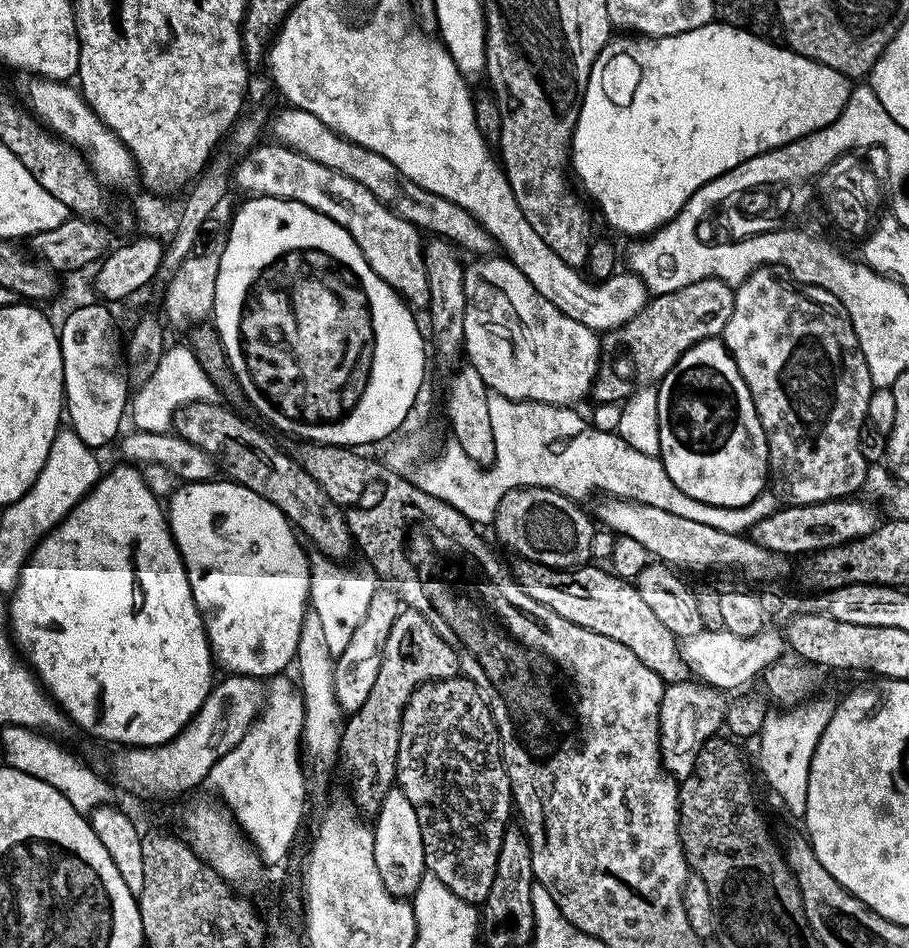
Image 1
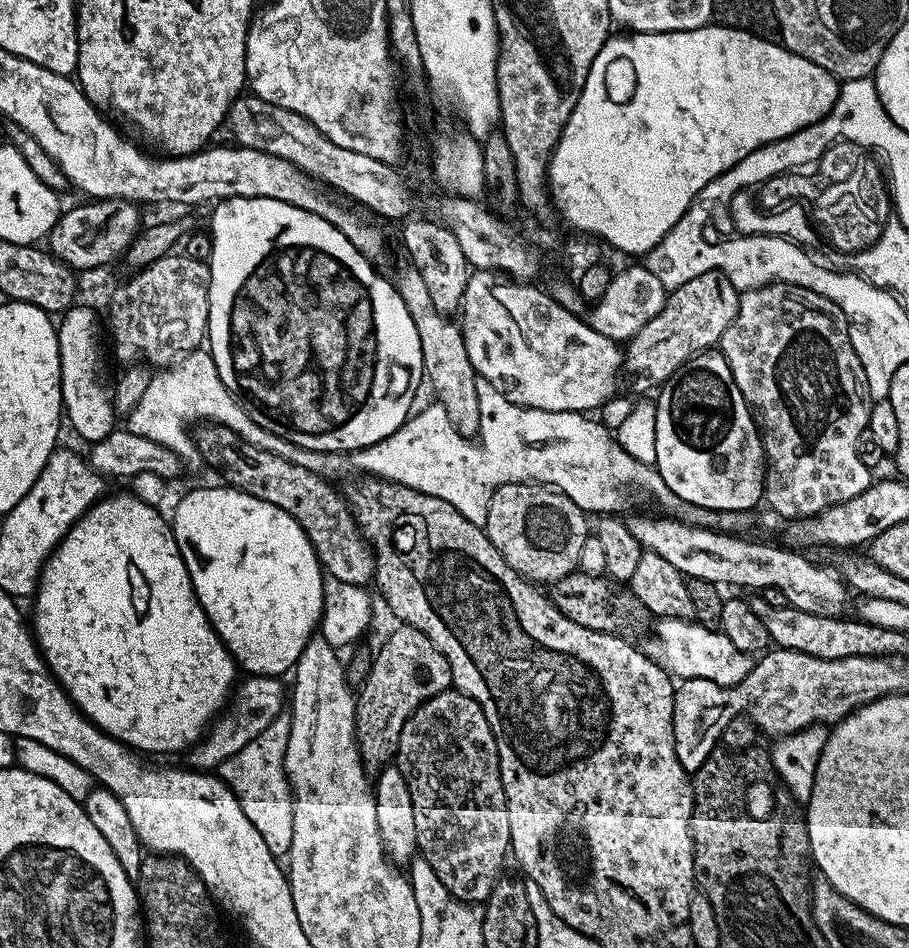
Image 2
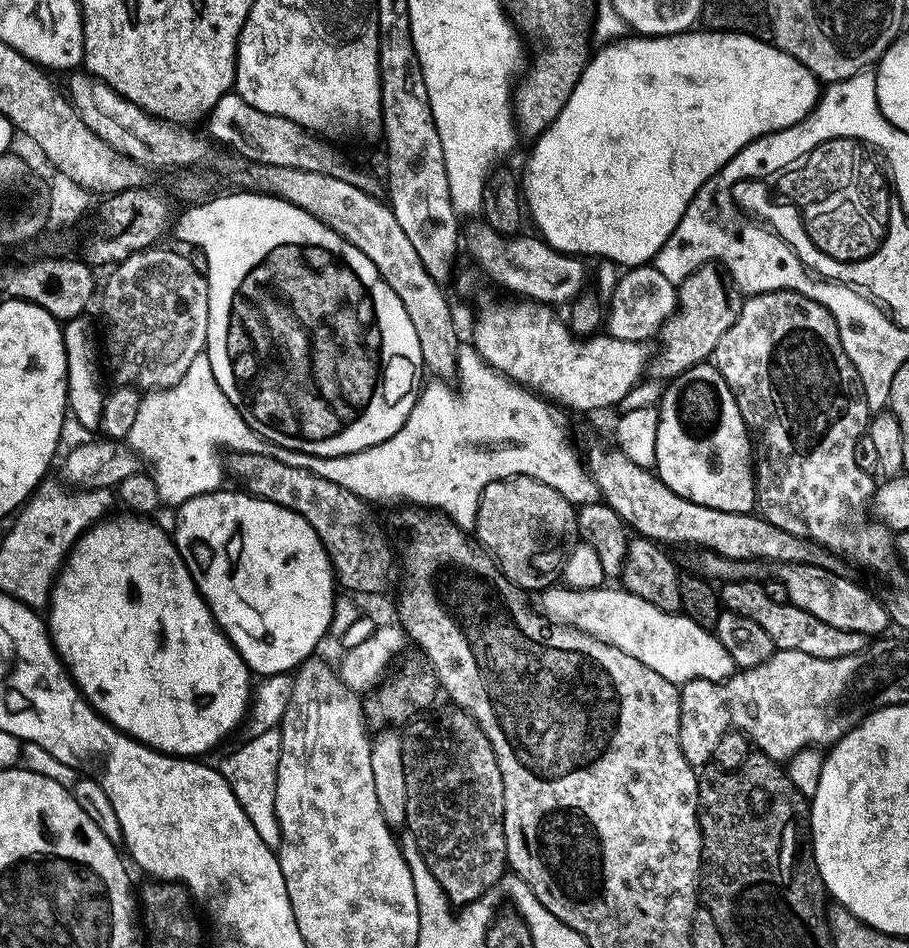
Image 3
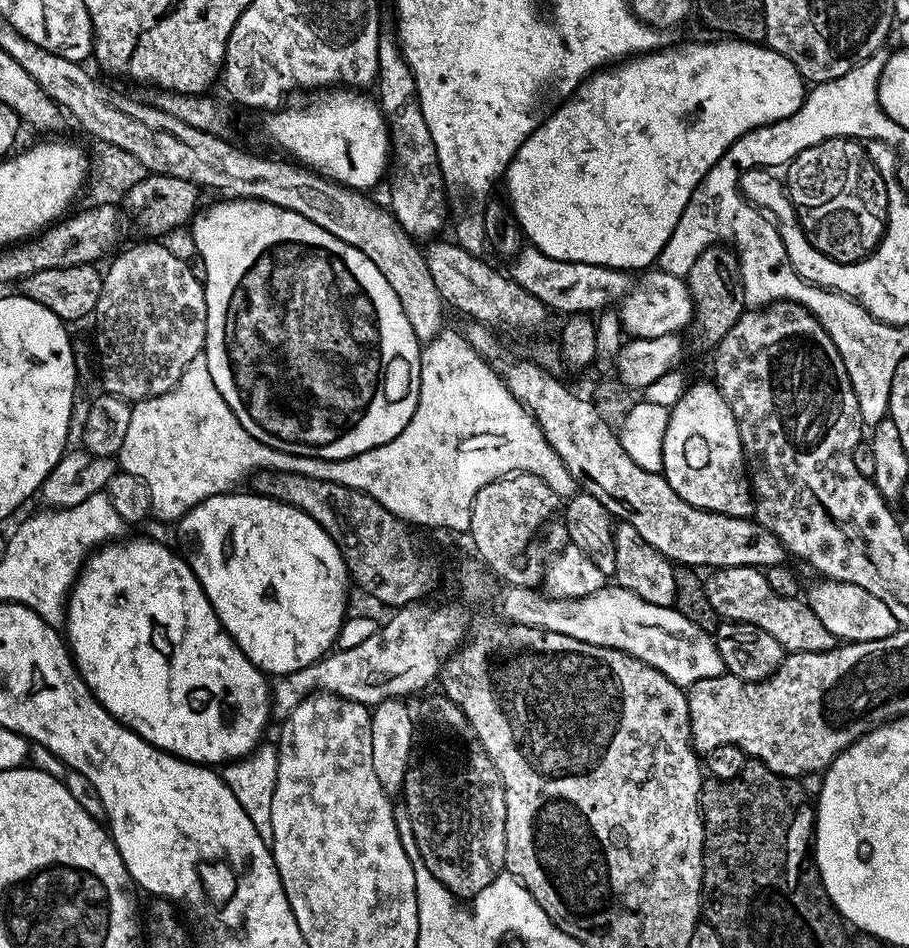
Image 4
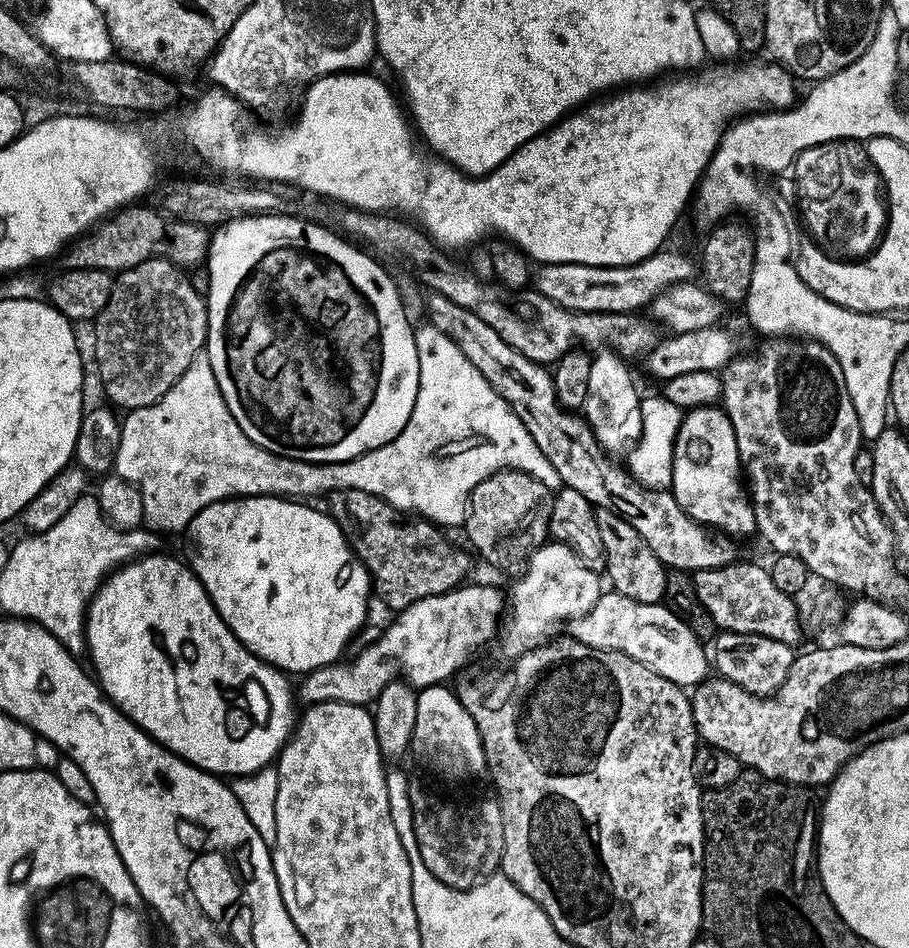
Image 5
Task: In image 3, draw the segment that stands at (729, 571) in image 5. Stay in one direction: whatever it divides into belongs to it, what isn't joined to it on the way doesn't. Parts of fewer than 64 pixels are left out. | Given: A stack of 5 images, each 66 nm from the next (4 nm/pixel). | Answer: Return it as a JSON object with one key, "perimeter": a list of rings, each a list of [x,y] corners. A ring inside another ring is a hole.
{"perimeter":[[[755,579],[727,581],[719,589],[718,595],[721,605],[727,611],[742,614],[758,622],[758,626],[762,626],[762,630],[770,634],[773,645],[780,650],[798,650],[814,658],[846,658],[846,654],[858,654],[870,643],[869,637],[858,634],[854,630],[838,630],[838,626],[826,626],[822,618],[814,618],[814,614],[806,614],[806,610],[794,606],[791,602],[783,604],[766,598],[763,583]]]}

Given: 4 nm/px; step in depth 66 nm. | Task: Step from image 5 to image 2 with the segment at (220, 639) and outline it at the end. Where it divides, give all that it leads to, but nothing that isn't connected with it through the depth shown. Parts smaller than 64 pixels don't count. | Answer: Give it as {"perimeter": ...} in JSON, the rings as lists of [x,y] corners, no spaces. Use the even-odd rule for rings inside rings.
{"perimeter":[[[128,490],[118,493],[117,496],[111,496],[111,494],[108,494],[97,500],[96,503],[93,504],[92,509],[89,510],[89,512],[87,512],[87,514],[81,518],[77,524],[72,525],[70,531],[68,531],[62,538],[62,542],[59,546],[53,550],[52,555],[44,561],[44,571],[40,573],[40,579],[34,593],[36,609],[33,610],[32,616],[30,612],[30,631],[39,647],[41,656],[44,657],[44,663],[47,664],[49,673],[55,676],[57,682],[64,687],[64,691],[68,693],[68,697],[76,703],[76,707],[79,708],[82,715],[84,715],[90,723],[96,724],[107,736],[112,736],[114,739],[120,741],[120,743],[127,744],[129,748],[140,754],[148,754],[144,752],[180,752],[183,748],[184,752],[185,750],[191,749],[193,745],[209,731],[209,727],[213,721],[221,715],[222,709],[229,703],[230,693],[233,691],[234,685],[238,680],[238,677],[236,678],[238,665],[236,661],[232,659],[232,655],[228,653],[226,645],[220,641],[220,635],[212,629],[212,624],[208,621],[208,615],[206,615],[202,610],[202,606],[198,602],[196,591],[192,585],[192,579],[186,570],[186,562],[178,550],[178,542],[172,533],[172,525],[167,519],[165,519],[165,517],[164,520],[160,517],[160,512],[161,509],[159,507],[148,505],[146,502],[140,501],[138,497],[132,495],[131,491]]]}

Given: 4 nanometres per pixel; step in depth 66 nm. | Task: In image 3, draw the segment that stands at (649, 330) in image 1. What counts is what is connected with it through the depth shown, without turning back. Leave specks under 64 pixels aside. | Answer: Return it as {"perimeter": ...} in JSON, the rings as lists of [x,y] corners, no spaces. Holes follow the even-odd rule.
{"perimeter":[[[719,262],[703,264],[678,285],[676,311],[660,327],[660,353],[655,353],[650,364],[653,380],[667,382],[690,370],[696,364],[705,363],[715,353],[718,341],[738,318],[744,308],[745,297],[727,268]]]}

